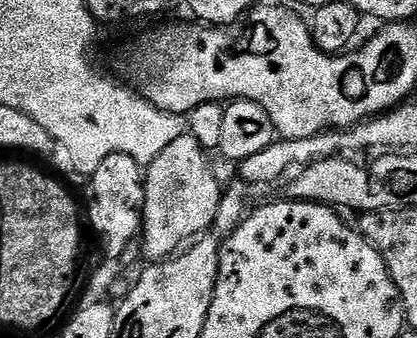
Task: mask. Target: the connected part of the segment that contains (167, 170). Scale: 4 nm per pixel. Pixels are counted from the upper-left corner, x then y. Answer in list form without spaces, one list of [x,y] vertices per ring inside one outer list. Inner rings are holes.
[[[187,134],[168,142],[167,148],[145,165],[140,245],[147,261],[168,260],[187,242],[213,229],[224,188],[218,185],[206,156],[200,142]]]

